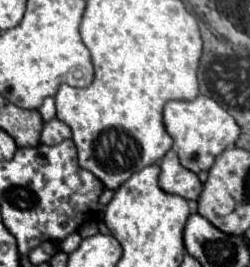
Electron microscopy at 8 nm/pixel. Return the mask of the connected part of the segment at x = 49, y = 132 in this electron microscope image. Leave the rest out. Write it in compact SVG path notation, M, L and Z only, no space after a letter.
M51 119L45 123L45 127L41 131L41 143L43 145L57 145L65 139L71 139L71 129L63 121Z

